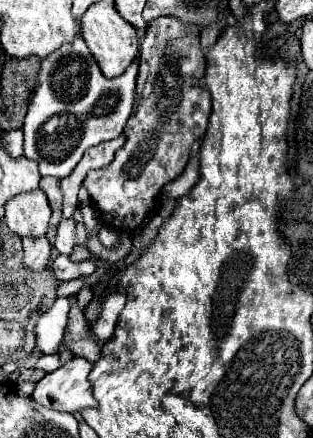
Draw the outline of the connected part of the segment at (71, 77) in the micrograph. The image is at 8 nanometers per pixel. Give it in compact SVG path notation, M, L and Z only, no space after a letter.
M80 35L42 59L36 91L24 121L24 157L38 163L42 177L68 177L86 149L110 141L124 131L134 105L136 73L138 61L124 75L106 79Z

